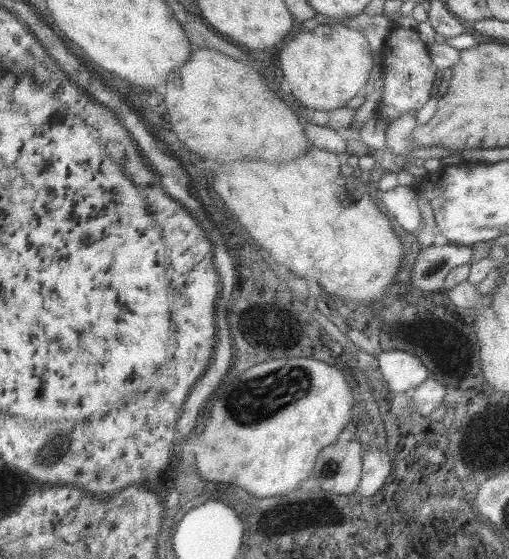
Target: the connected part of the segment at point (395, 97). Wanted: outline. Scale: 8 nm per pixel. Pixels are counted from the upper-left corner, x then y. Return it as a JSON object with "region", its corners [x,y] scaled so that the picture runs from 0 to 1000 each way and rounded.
{"region":[[[774,48],[756,73],[750,97],[766,114],[758,127],[752,168],[743,190],[743,204],[760,218],[772,218],[796,200],[819,200],[847,175],[857,118],[847,107],[837,81],[825,61],[813,52],[784,52]]]}

